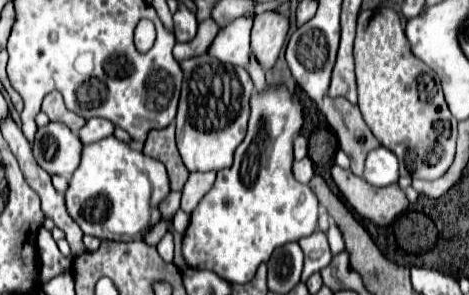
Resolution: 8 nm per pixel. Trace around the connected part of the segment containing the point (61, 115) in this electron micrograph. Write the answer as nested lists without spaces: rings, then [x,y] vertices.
[[[51,92],[51,96],[45,96],[43,100],[43,112],[49,116],[49,120],[55,120],[55,122],[63,122],[71,128],[71,132],[77,134],[77,130],[85,124],[83,118],[79,118],[77,114],[69,112],[63,104],[63,96],[59,92]]]

